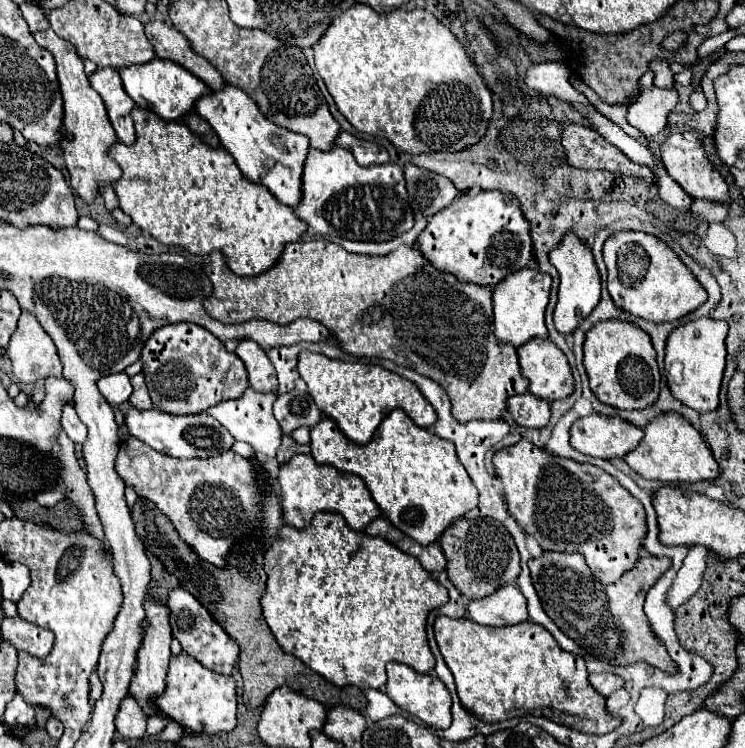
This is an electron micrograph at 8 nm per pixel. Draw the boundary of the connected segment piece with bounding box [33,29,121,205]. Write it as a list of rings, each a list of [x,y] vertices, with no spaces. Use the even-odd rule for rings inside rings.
[[[51,29],[39,31],[33,37],[43,49],[51,51],[55,57],[57,79],[59,79],[61,97],[63,97],[63,125],[61,125],[63,137],[59,141],[59,147],[63,149],[63,157],[65,157],[67,171],[71,177],[69,183],[71,183],[73,191],[87,205],[91,205],[95,201],[95,195],[101,193],[103,183],[113,185],[121,177],[121,169],[117,167],[117,163],[107,157],[107,149],[117,141],[115,131],[109,123],[109,117],[107,117],[101,97],[89,85],[89,79],[83,71],[83,59],[77,55],[75,47],[69,41],[57,37]],[[67,135],[71,135],[71,139]]]

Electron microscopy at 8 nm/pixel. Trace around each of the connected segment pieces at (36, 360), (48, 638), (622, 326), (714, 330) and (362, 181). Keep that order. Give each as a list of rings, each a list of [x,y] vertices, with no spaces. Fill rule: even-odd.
[[[21,313],[17,333],[11,337],[7,351],[13,363],[13,373],[23,383],[35,383],[51,375],[61,377],[57,349],[31,313]]]
[[[21,617],[5,619],[1,623],[1,631],[3,639],[17,651],[25,651],[37,659],[43,659],[53,649],[53,633],[49,629],[35,627]]]
[[[603,321],[587,333],[583,353],[589,387],[603,405],[615,409],[645,409],[659,399],[661,375],[655,363],[655,349],[645,331],[623,321]]]
[[[697,319],[677,327],[665,347],[665,377],[675,399],[695,409],[697,413],[709,413],[719,409],[719,391],[725,371],[725,337],[727,323],[715,319]]]
[[[337,145],[329,151],[309,149],[305,171],[303,171],[303,199],[295,215],[307,223],[305,237],[335,235],[335,237],[345,237],[353,241],[389,241],[413,227],[413,213],[407,201],[403,169],[395,163],[361,167],[359,163],[355,163],[355,157],[351,151],[345,151],[343,147],[337,147]]]

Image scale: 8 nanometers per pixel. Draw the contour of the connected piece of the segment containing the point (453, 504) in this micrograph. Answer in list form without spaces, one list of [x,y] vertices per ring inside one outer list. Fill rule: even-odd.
[[[395,409],[393,413],[389,413],[381,425],[377,427],[373,441],[367,445],[355,445],[353,441],[349,441],[341,429],[337,427],[337,423],[333,419],[323,419],[319,421],[313,429],[311,429],[311,455],[319,465],[333,465],[335,469],[343,471],[343,473],[351,473],[351,475],[359,475],[367,489],[371,491],[375,503],[381,507],[381,511],[389,517],[389,521],[403,531],[405,535],[409,535],[413,541],[421,543],[421,545],[429,545],[433,541],[437,541],[437,537],[459,517],[463,517],[467,511],[477,507],[477,489],[471,481],[471,477],[467,475],[465,467],[461,465],[457,451],[453,447],[451,441],[441,441],[435,433],[431,433],[429,429],[417,427],[401,409]]]

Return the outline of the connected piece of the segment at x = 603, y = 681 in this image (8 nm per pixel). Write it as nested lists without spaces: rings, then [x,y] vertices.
[[[607,671],[605,673],[591,673],[589,681],[605,697],[609,697],[613,691],[623,687],[623,679],[619,675],[615,675],[615,673],[607,673]]]

